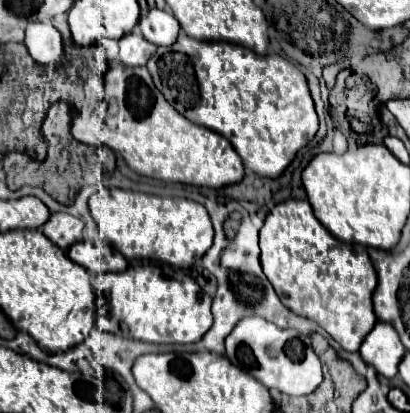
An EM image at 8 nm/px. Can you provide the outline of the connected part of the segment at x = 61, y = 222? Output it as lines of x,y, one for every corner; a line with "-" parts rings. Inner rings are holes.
51,214
49,220
41,226
43,234
53,242
57,244
61,250
69,250
75,242
81,242
83,236
83,222
75,216
69,216
69,214

